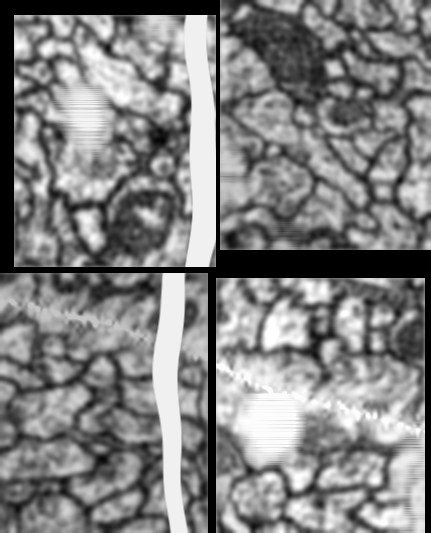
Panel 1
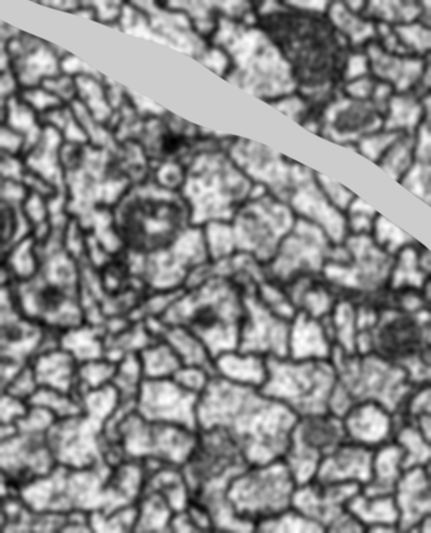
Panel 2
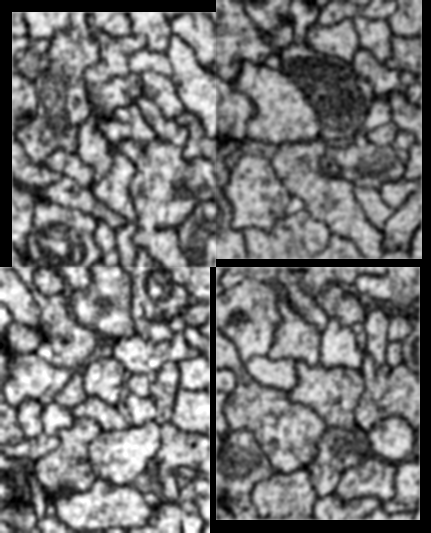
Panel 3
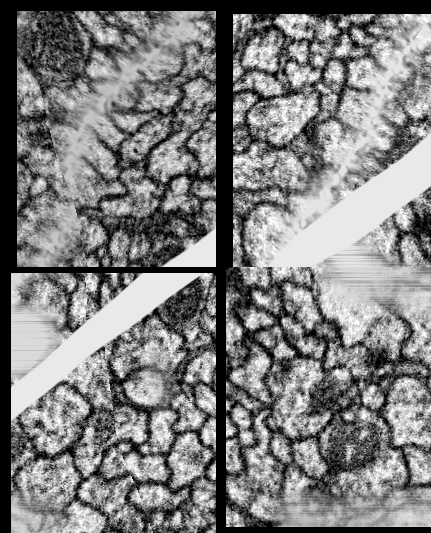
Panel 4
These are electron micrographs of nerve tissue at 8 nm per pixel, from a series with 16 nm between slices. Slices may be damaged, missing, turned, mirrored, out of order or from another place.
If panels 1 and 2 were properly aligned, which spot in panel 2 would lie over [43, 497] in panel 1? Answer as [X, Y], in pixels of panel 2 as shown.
[72, 530]

